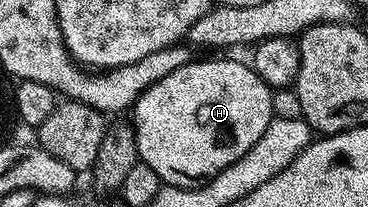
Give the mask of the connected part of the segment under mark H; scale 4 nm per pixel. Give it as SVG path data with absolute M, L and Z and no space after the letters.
M202 57L202 60L185 63L180 69L168 73L164 81L156 81L135 100L132 122L136 133L138 158L147 163L168 187L197 187L216 177L220 169L228 169L232 161L240 161L264 129L276 118L272 89L254 72L249 62L237 63L230 57Z

